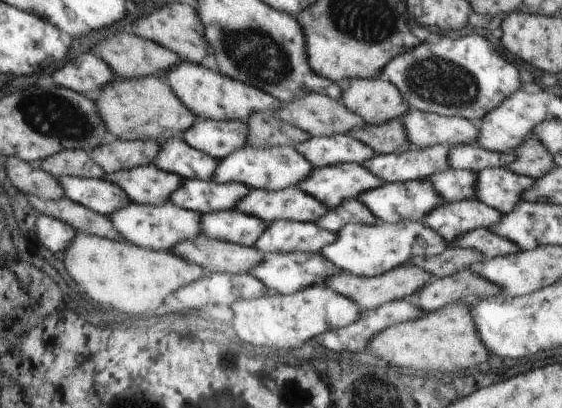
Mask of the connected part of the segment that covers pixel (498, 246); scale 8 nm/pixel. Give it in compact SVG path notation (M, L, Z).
M477 228L462 234L454 242L447 243L448 248L472 248L486 256L486 259L493 259L497 256L512 256L521 251L517 244L510 242L507 238L494 234L487 228Z

